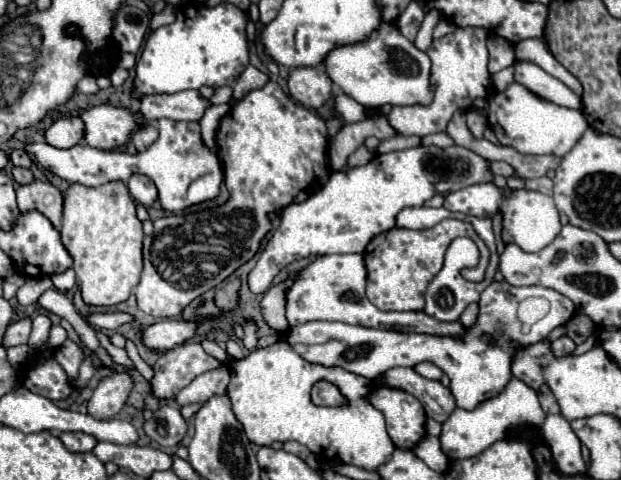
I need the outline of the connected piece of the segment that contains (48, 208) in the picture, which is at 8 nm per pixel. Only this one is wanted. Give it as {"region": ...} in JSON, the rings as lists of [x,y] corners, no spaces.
{"region":[[[32,182],[26,186],[20,186],[16,190],[18,196],[18,208],[20,212],[38,210],[44,214],[56,230],[60,230],[60,218],[62,218],[62,194],[46,182]]]}

